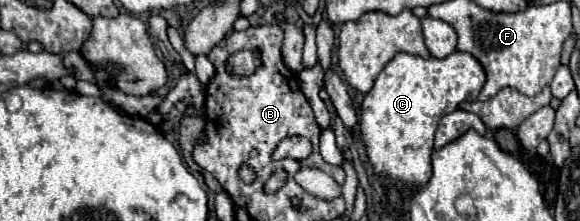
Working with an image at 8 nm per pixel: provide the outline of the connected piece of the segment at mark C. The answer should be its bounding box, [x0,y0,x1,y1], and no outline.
[360,51,484,187]

